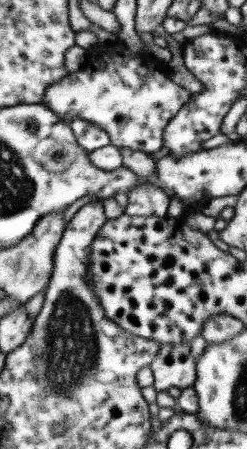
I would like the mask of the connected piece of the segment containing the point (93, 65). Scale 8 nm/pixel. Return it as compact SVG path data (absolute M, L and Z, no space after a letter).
M118 38L108 42L98 42L87 51L88 59L81 69L70 72L62 80L49 86L45 98L40 103L49 106L50 110L68 124L78 117L102 127L109 134L111 144L118 148L141 150L147 154L160 150L163 147L166 125L193 95L182 85L176 84L169 76L167 56L152 50L146 53L134 52Z

